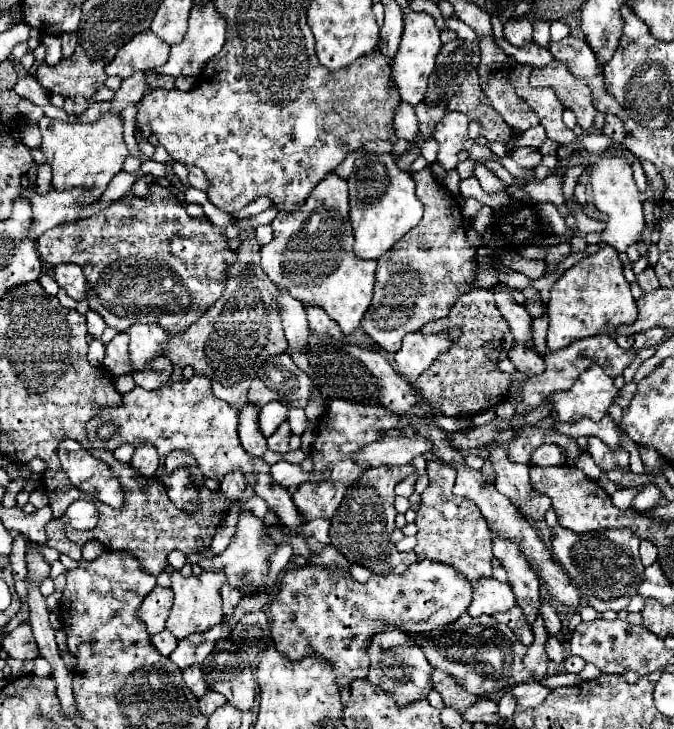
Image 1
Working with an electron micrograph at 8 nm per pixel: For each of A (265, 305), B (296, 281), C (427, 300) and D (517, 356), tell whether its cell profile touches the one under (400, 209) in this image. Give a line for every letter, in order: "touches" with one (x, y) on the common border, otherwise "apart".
A: apart
B: touches (351, 228)
C: touches (417, 223)
D: apart

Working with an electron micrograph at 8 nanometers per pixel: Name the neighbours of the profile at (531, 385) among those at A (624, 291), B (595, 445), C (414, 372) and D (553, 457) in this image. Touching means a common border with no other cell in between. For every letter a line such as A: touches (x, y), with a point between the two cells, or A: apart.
A: touches (558, 350)
B: apart
C: apart
D: apart

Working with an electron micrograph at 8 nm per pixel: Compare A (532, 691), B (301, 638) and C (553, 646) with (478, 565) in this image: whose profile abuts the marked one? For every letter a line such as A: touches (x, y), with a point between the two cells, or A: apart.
A: apart
B: touches (447, 564)
C: apart

